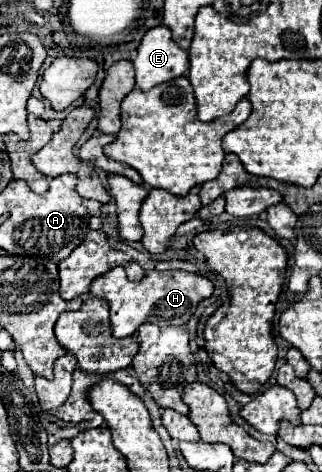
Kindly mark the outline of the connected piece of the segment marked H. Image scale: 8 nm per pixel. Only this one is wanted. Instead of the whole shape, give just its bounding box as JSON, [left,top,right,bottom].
[88,266,214,338]

